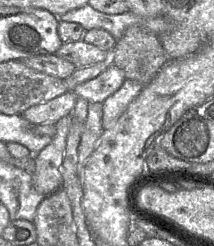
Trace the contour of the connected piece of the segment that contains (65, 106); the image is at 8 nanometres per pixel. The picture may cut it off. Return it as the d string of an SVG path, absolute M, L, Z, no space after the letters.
M67 91L61 96L30 107L22 116L36 126L56 124L62 117L73 111L76 100L77 96L73 91Z

